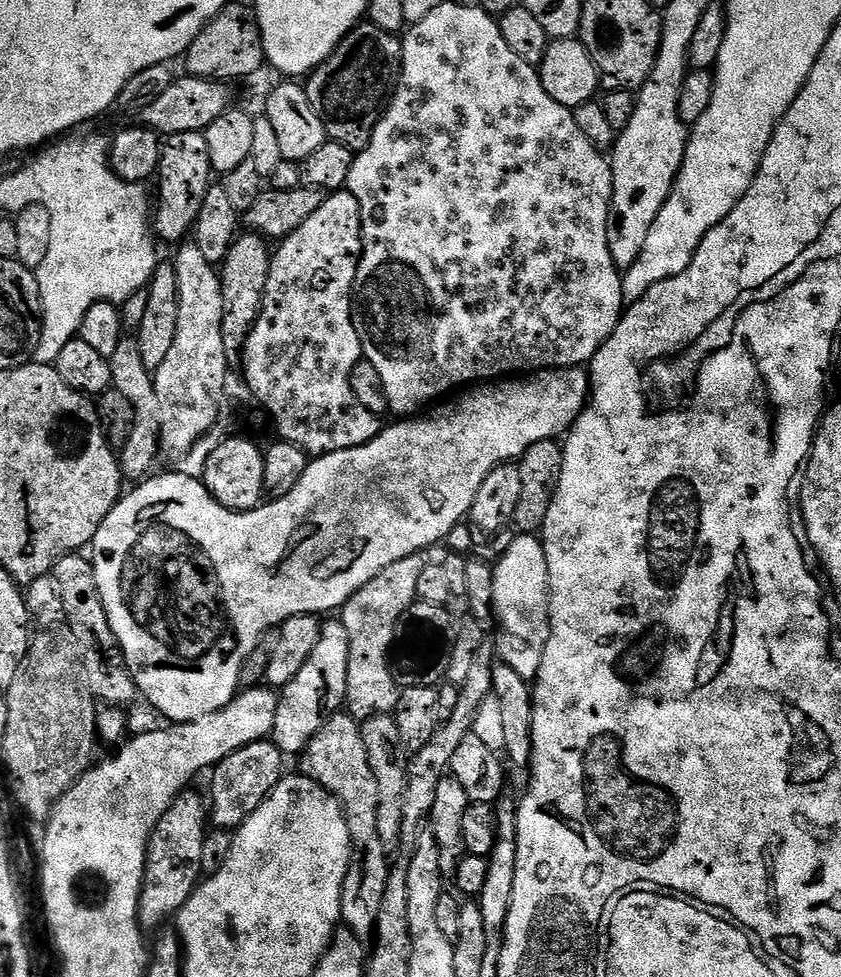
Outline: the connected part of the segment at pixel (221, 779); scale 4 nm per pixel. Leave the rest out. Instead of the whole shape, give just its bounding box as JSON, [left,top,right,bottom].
[210,739,285,830]

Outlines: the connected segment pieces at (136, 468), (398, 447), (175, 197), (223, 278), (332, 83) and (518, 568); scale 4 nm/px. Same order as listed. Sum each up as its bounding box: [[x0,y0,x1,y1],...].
[[110,338,162,482],[90,367,590,724],[154,132,214,246],[218,234,272,350],[307,22,401,150],[490,536,552,682]]

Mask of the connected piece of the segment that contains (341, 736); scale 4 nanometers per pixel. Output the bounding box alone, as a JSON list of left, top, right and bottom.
[299,714,390,937]

